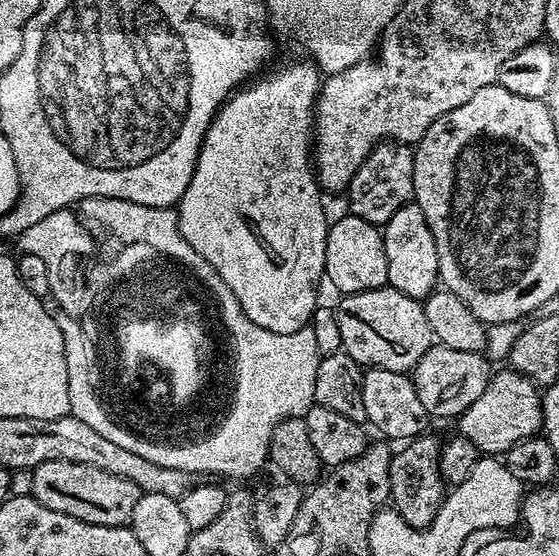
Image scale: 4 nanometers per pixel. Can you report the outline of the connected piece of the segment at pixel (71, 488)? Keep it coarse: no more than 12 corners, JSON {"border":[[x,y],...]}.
{"border":[[82,462],[32,469],[32,497],[123,528],[141,490]]}

